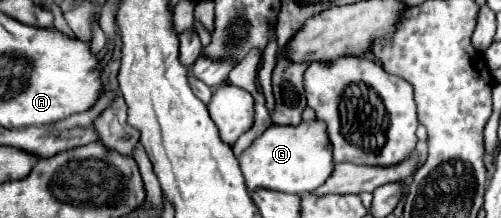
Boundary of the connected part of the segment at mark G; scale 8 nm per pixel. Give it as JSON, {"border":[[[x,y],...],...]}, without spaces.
{"border":[[[320,120],[302,122],[296,128],[266,128],[264,134],[238,156],[238,162],[244,172],[248,192],[268,188],[300,196],[304,192],[314,192],[320,184],[324,184],[334,168],[332,148],[328,144],[328,136],[324,136],[324,124],[320,124]]]}

